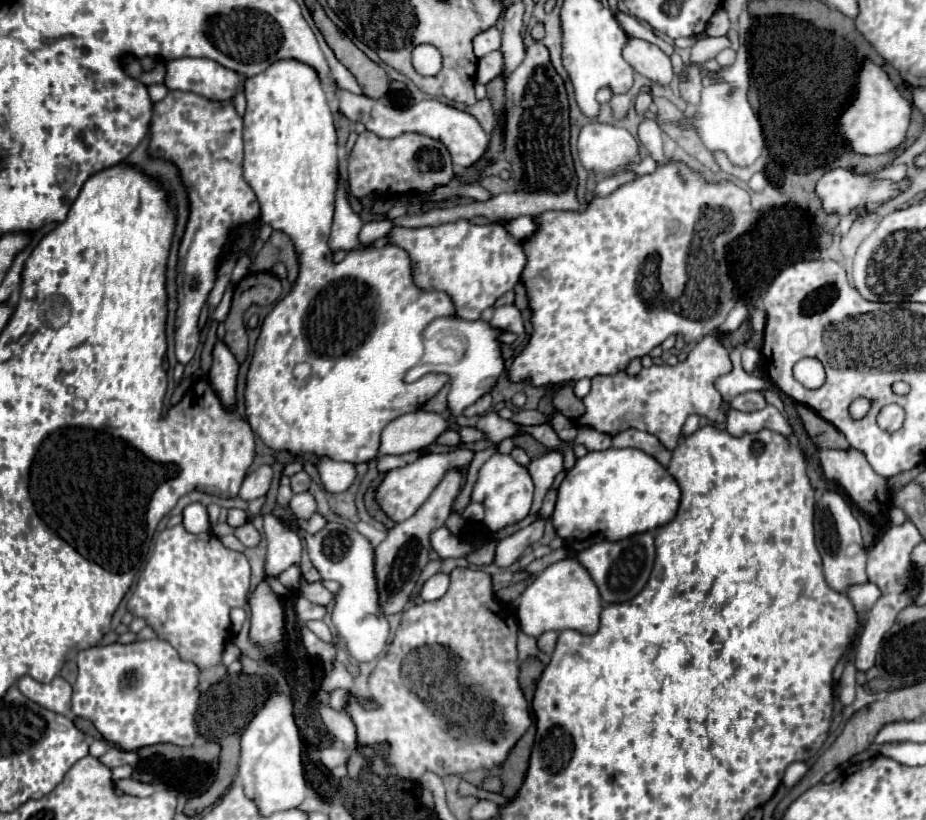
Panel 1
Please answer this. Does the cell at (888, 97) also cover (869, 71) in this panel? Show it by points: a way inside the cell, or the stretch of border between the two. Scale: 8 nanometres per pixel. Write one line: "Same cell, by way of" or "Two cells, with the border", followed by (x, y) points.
Same cell, by way of (881, 85)

